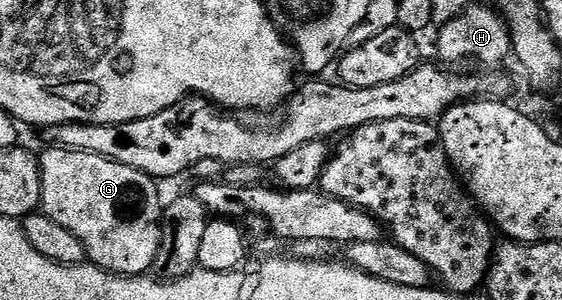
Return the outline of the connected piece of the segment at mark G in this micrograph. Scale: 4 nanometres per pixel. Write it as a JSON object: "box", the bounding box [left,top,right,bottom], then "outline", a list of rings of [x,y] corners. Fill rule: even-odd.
{"box":[39,147,165,277],"outline":[[[54,147],[42,151],[39,157],[42,212],[81,239],[90,264],[117,277],[150,274],[151,264],[161,247],[165,208],[164,198],[159,198],[159,189],[155,186],[158,185],[156,178],[101,155]]]}

